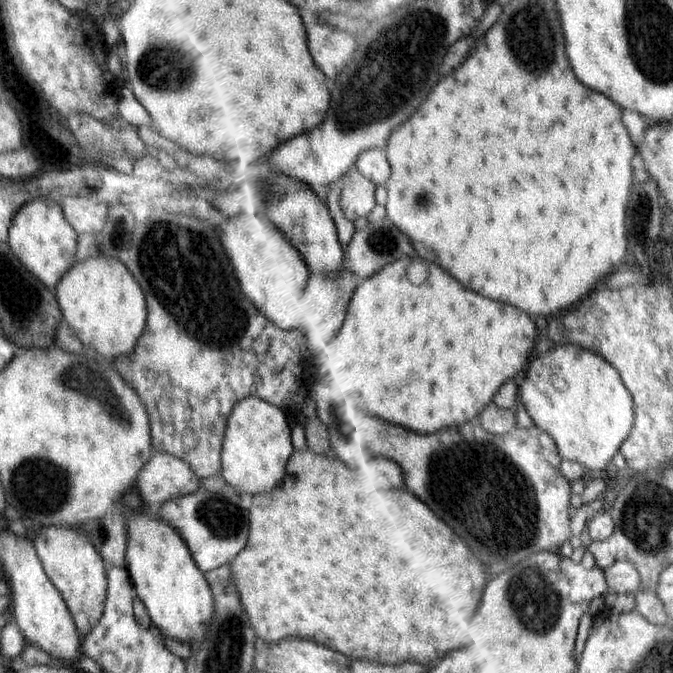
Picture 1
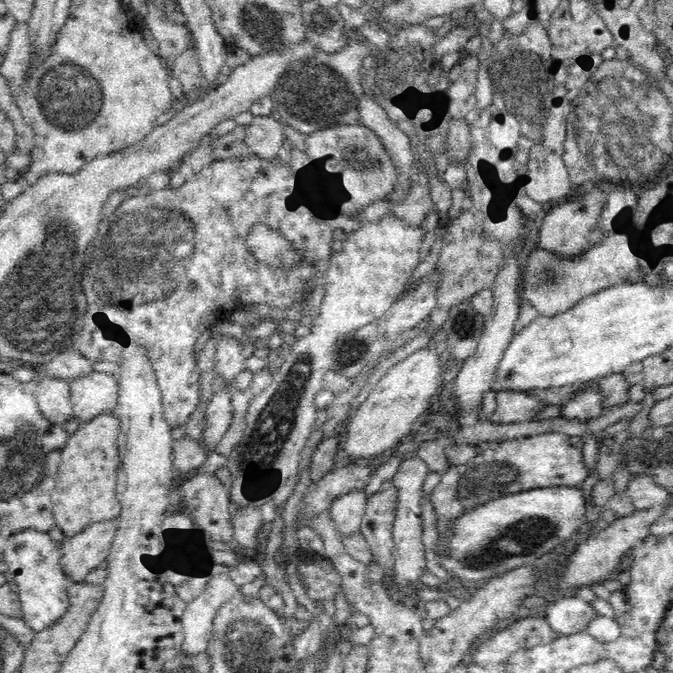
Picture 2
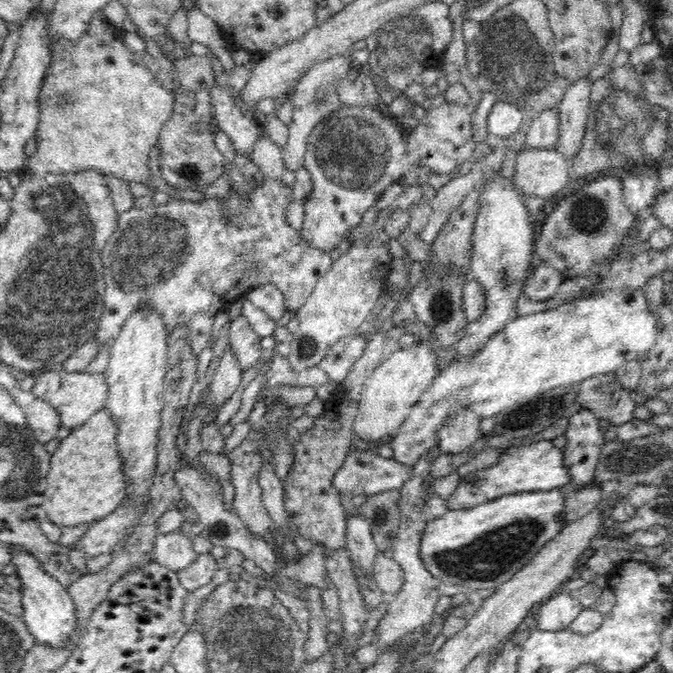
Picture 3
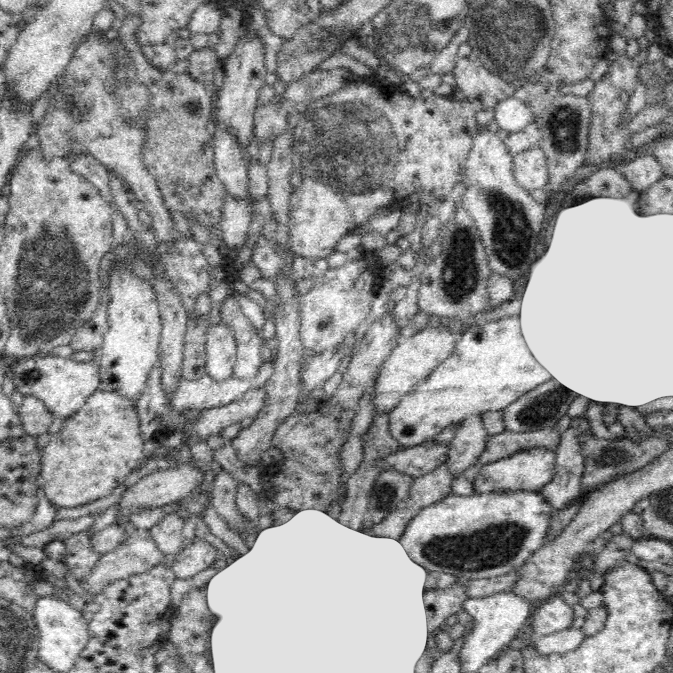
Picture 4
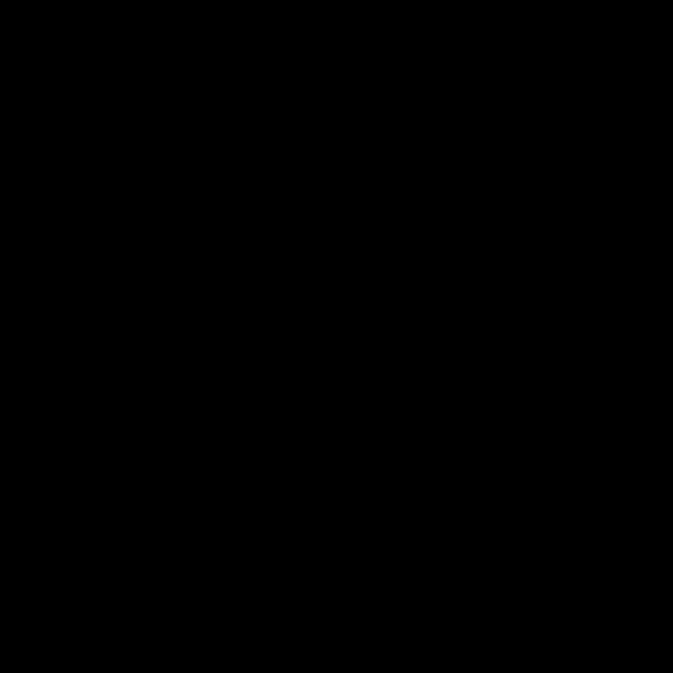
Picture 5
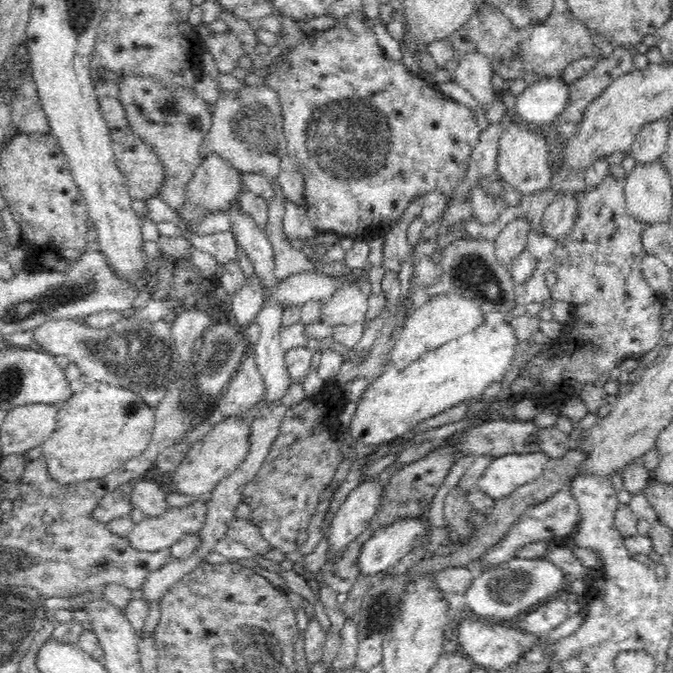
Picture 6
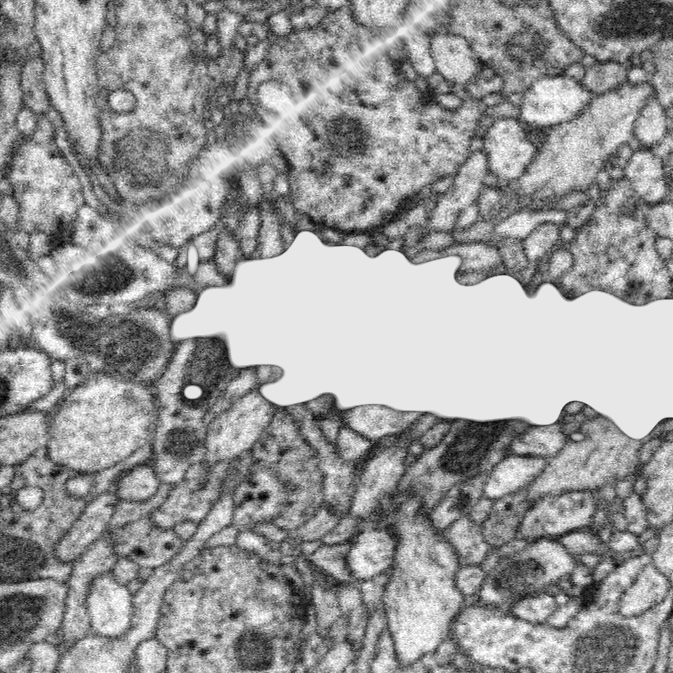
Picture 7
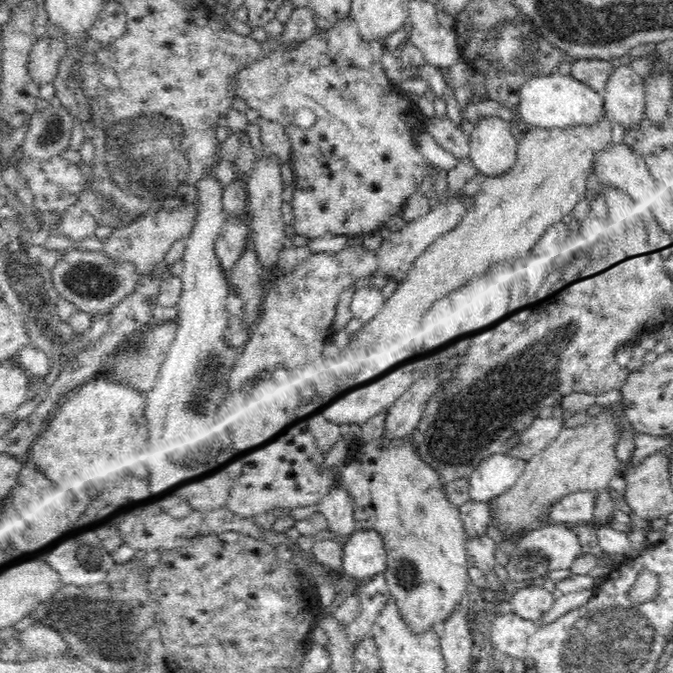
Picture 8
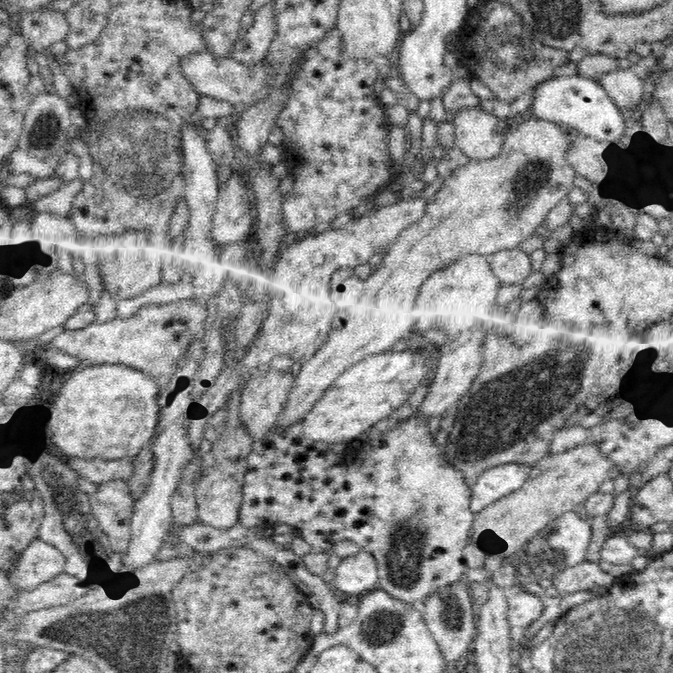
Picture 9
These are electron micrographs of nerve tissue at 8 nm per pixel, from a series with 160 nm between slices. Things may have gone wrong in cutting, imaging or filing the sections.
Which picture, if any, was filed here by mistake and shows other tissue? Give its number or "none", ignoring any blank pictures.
1

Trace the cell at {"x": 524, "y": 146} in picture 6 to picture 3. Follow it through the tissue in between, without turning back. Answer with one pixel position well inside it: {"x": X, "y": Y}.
{"x": 541, "y": 173}

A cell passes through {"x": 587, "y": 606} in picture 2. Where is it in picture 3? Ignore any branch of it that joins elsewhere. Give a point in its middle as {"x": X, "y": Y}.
{"x": 559, "y": 612}

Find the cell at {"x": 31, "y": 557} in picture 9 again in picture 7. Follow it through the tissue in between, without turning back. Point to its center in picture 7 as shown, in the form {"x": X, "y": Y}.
{"x": 93, "y": 524}

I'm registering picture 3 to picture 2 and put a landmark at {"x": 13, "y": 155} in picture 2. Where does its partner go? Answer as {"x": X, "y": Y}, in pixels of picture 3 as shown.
{"x": 15, "y": 158}

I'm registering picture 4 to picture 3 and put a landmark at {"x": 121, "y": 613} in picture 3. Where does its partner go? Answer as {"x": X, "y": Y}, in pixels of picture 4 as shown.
{"x": 119, "y": 612}

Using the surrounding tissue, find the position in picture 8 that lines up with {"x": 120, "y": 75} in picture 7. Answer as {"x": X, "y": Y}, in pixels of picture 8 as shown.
{"x": 128, "y": 74}

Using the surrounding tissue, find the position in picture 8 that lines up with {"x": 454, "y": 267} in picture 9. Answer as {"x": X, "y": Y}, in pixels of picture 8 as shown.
{"x": 469, "y": 279}

